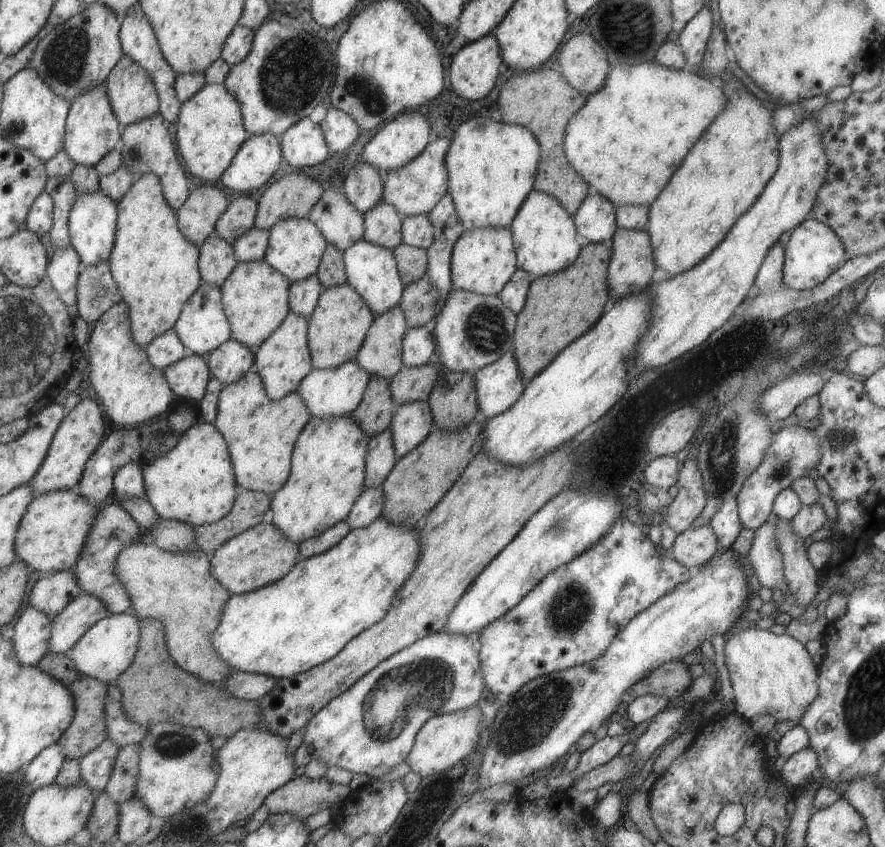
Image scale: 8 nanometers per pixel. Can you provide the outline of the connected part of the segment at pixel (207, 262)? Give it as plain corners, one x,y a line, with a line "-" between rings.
216,232
199,246
199,269
204,281
220,287
239,263
235,248

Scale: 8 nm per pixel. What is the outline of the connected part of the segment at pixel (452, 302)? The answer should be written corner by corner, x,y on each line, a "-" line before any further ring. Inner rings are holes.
452,288
433,321
432,334
436,343
434,357
451,371
473,375
477,370
496,362
509,350
515,350
517,314
502,302
498,294
481,295

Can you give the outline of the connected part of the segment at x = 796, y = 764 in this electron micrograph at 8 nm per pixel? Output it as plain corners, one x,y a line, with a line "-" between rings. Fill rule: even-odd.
809,746
788,757
779,776
788,786
808,788
812,784
813,774
819,768
818,761
816,752

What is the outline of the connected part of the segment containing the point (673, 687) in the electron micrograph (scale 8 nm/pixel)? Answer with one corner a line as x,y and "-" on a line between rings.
670,661
655,668
650,674
632,685
627,692
635,697
656,695
670,700
677,694
688,690
692,676
685,662

